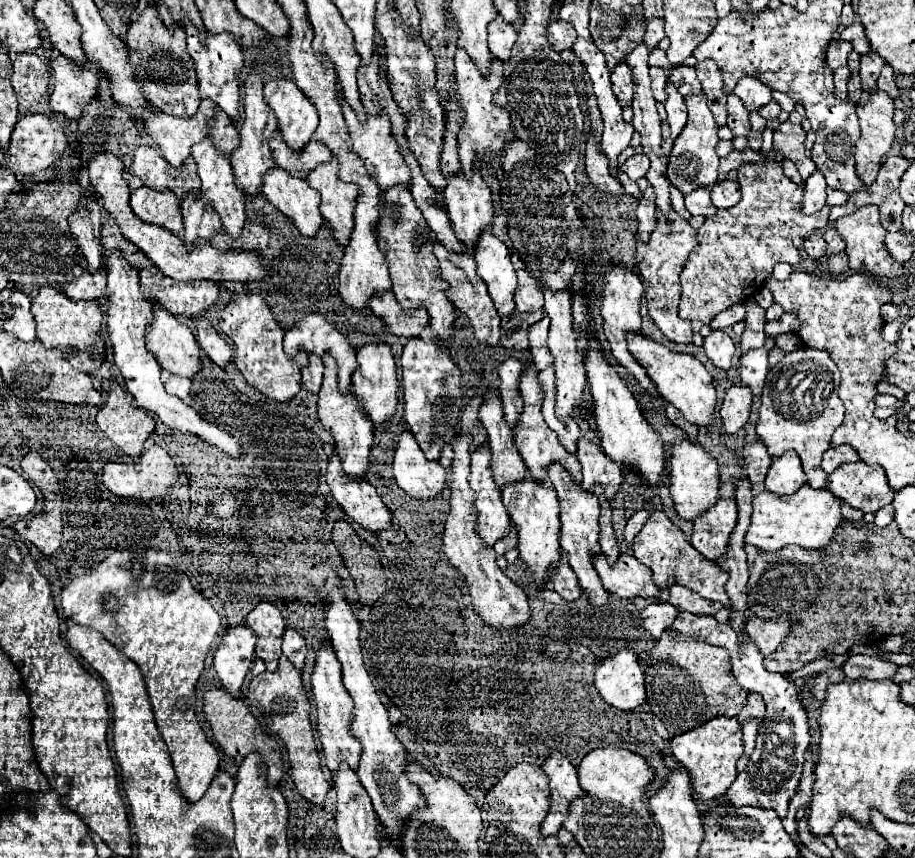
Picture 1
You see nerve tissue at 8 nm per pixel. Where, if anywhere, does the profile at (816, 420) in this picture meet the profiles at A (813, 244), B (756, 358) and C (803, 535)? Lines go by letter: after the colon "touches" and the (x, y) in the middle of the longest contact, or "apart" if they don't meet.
A: apart
B: touches (764, 381)
C: touches (816, 488)

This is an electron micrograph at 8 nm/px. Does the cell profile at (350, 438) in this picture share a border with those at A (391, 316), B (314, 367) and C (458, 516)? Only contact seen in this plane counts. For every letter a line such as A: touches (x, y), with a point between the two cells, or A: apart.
A: apart
B: touches (322, 377)
C: apart

